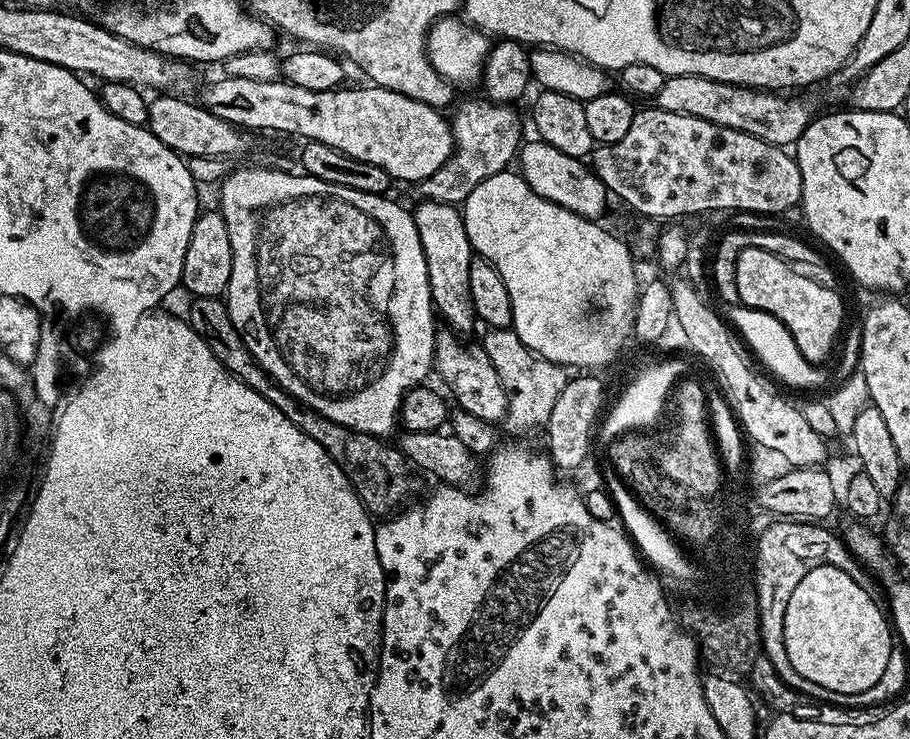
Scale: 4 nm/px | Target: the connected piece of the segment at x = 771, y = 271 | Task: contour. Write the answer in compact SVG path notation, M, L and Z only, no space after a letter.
M771 247L746 248L737 258L739 303L745 308L756 308L778 318L794 338L798 350L802 350L802 358L820 366L831 354L836 335L844 324L844 300L834 289L802 273L799 267L788 263Z

